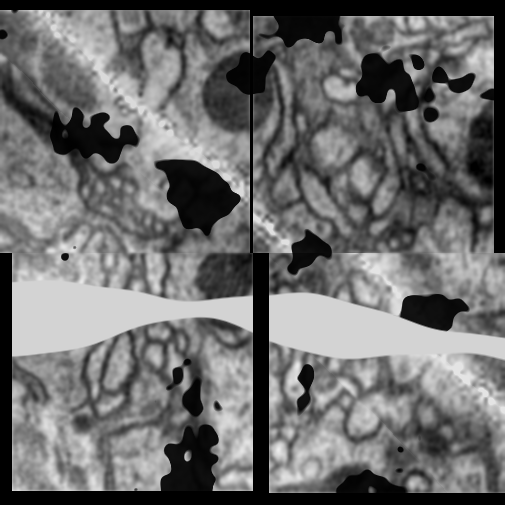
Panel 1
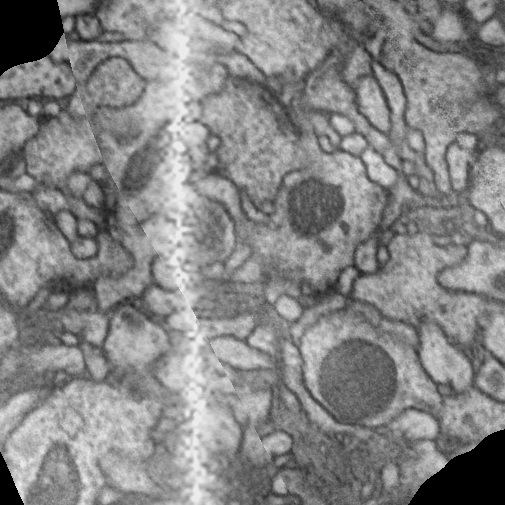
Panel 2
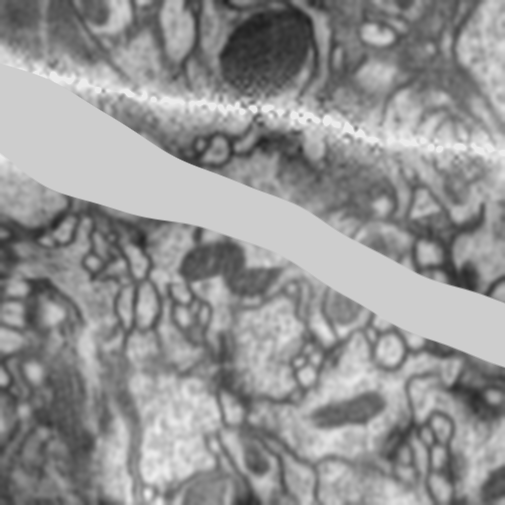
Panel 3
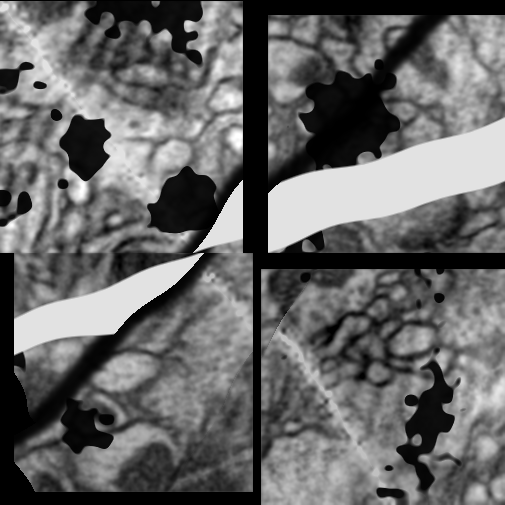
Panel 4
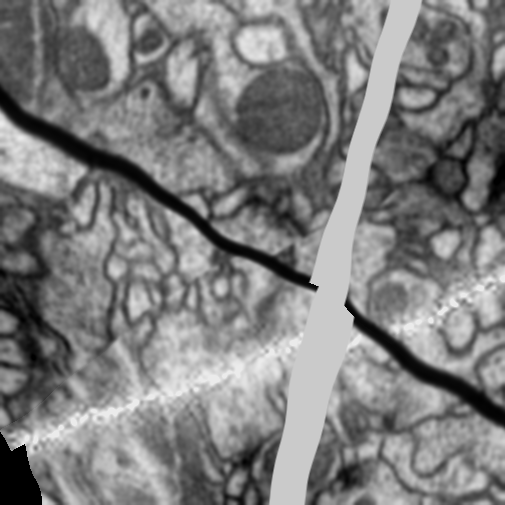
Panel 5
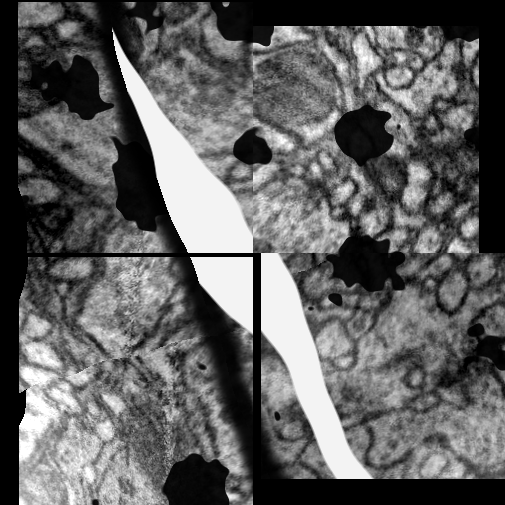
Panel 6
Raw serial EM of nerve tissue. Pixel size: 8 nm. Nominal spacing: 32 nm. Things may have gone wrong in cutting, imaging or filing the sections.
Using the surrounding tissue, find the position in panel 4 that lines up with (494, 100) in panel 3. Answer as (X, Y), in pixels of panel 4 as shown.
(75, 36)

